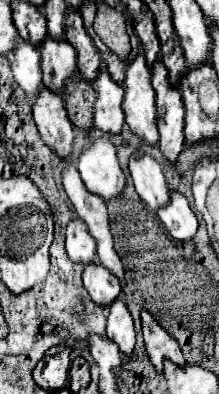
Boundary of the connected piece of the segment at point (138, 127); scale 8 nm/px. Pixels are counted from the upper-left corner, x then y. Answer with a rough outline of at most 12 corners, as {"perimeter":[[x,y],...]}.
{"perimeter":[[140,51],[126,69],[124,119],[158,143],[156,91]]}

